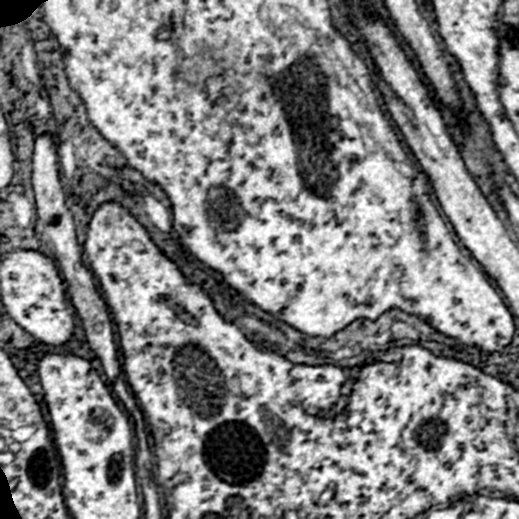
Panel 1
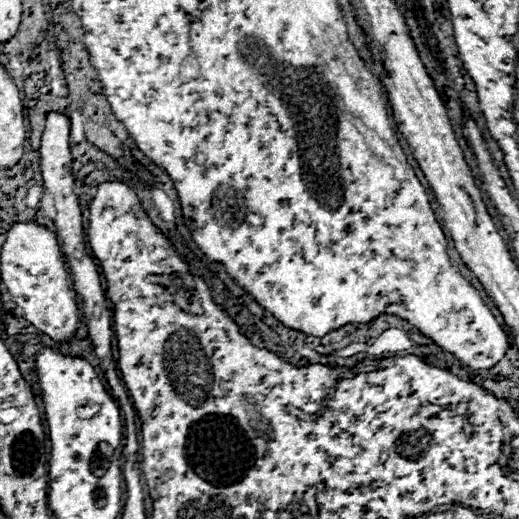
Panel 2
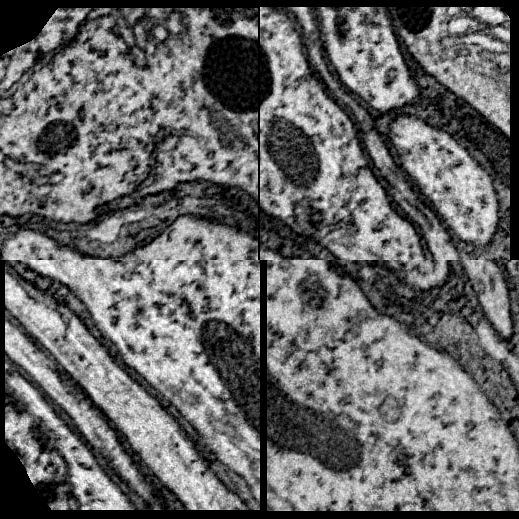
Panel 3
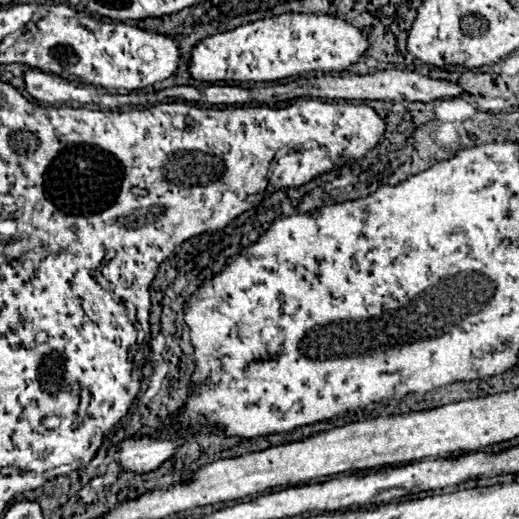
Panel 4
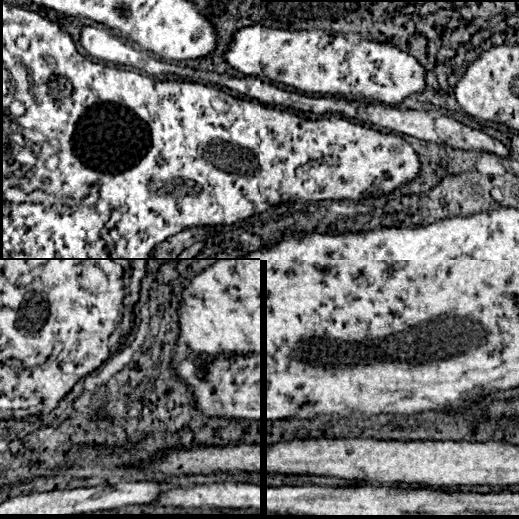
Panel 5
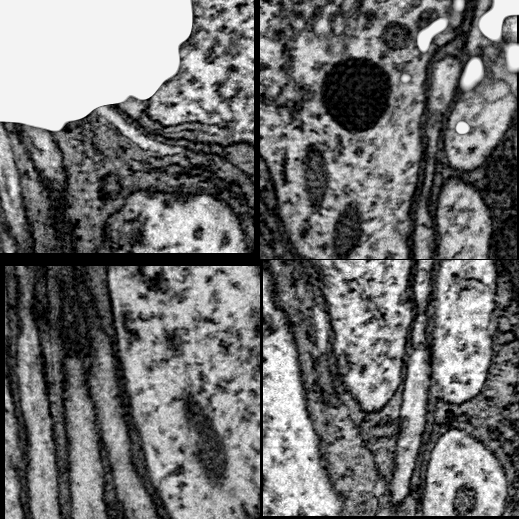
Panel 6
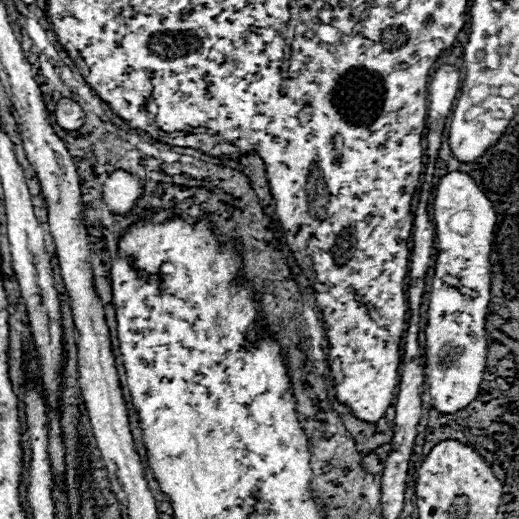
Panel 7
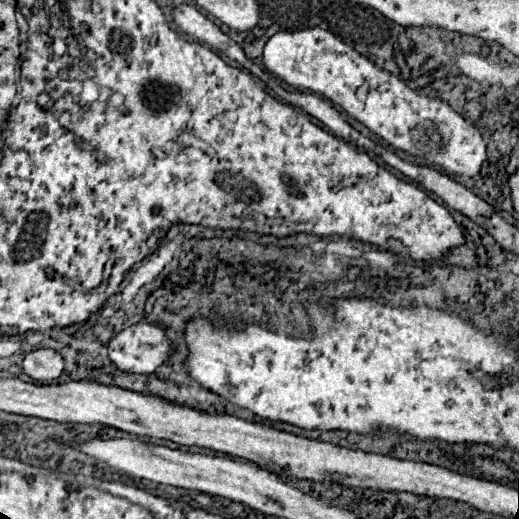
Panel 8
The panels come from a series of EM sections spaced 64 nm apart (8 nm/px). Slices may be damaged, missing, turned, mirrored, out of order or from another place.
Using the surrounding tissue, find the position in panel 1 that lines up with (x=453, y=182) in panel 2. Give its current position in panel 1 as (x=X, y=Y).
(x=446, y=167)

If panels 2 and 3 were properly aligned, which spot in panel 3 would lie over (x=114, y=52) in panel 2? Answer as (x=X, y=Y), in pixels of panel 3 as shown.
(x=467, y=405)

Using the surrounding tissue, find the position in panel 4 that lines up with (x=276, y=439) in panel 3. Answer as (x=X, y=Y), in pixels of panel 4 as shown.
(x=428, y=343)

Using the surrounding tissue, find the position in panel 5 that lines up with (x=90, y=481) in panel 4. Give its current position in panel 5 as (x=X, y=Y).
(x=42, y=428)

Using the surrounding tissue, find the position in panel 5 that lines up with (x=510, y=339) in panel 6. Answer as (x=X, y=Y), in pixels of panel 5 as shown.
(x=375, y=26)

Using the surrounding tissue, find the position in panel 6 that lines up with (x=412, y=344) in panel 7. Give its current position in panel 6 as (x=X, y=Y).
(x=415, y=340)

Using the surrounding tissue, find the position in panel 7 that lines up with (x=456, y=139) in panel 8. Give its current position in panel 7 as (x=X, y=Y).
(x=455, y=381)

